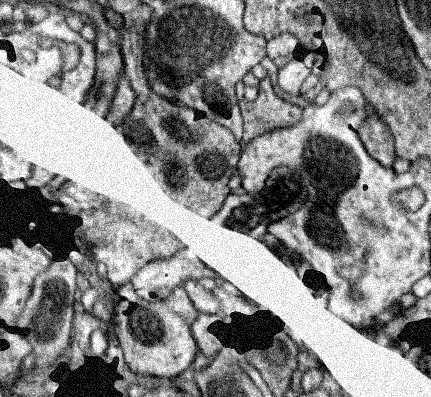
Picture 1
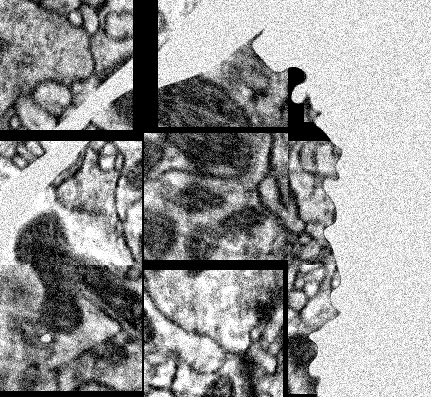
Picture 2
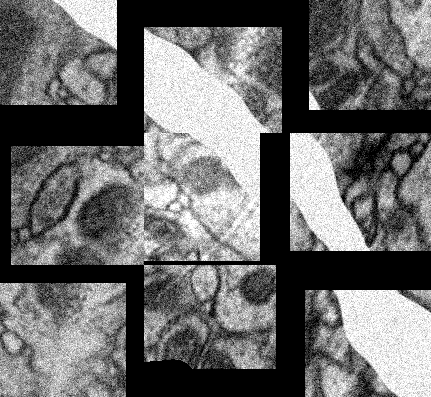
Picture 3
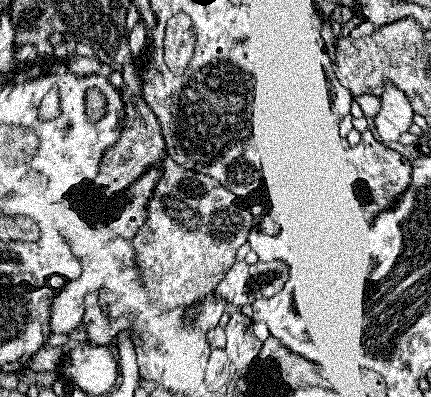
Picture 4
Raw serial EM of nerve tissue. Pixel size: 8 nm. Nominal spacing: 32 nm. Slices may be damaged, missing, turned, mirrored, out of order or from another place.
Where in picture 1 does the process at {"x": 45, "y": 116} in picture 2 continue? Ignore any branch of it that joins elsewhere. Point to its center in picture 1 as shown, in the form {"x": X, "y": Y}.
{"x": 290, "y": 77}

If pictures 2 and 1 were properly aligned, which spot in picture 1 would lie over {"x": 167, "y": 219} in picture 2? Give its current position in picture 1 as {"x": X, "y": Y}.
{"x": 200, "y": 154}

